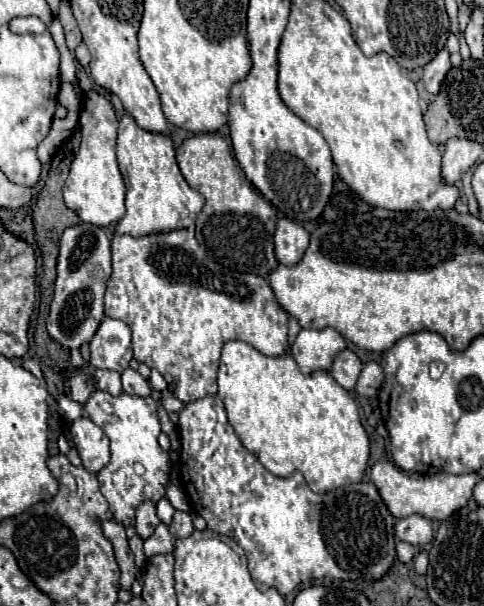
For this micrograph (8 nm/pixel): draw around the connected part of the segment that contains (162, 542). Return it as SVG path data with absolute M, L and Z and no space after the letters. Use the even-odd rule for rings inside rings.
M160 523L156 527L156 531L152 533L152 537L148 537L144 541L144 553L146 557L158 555L158 553L172 553L176 545L176 537L172 537L172 533L168 531L168 527L164 523Z

